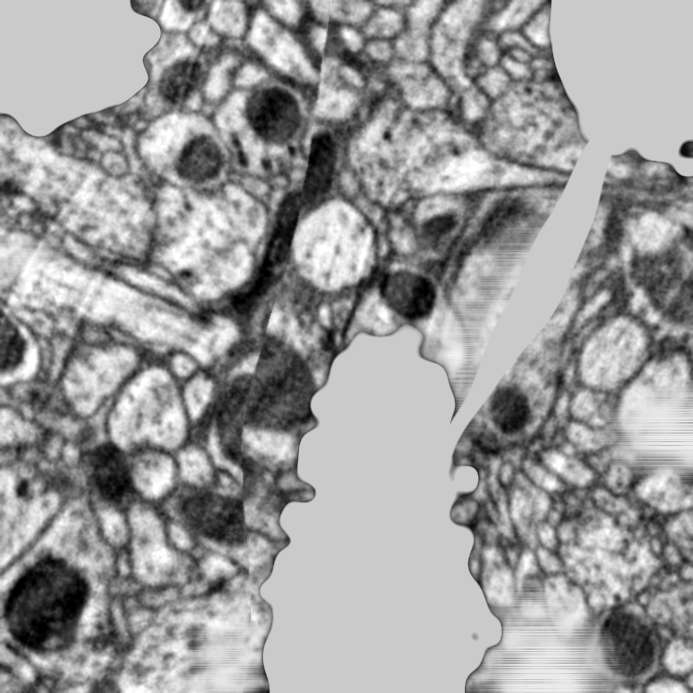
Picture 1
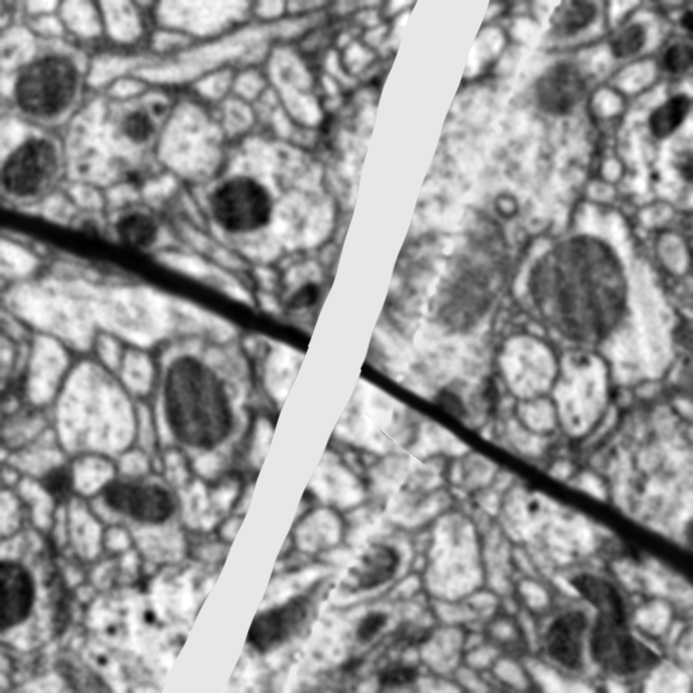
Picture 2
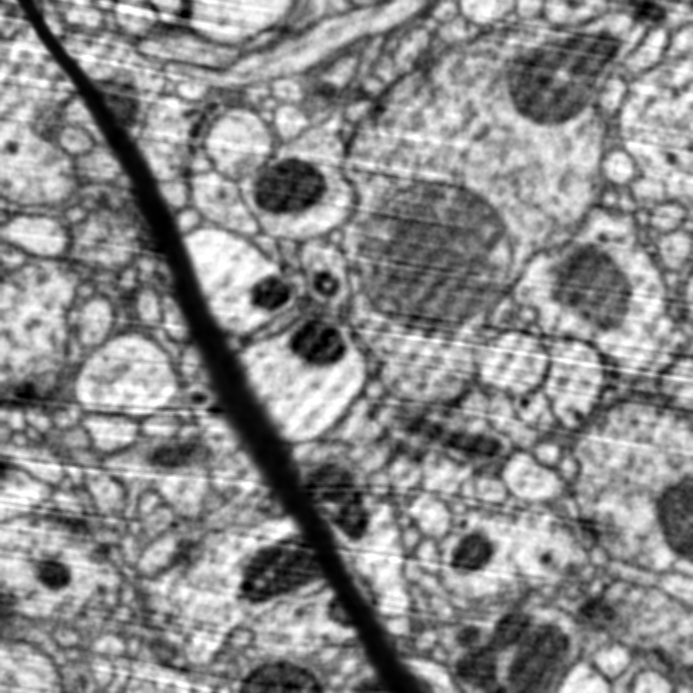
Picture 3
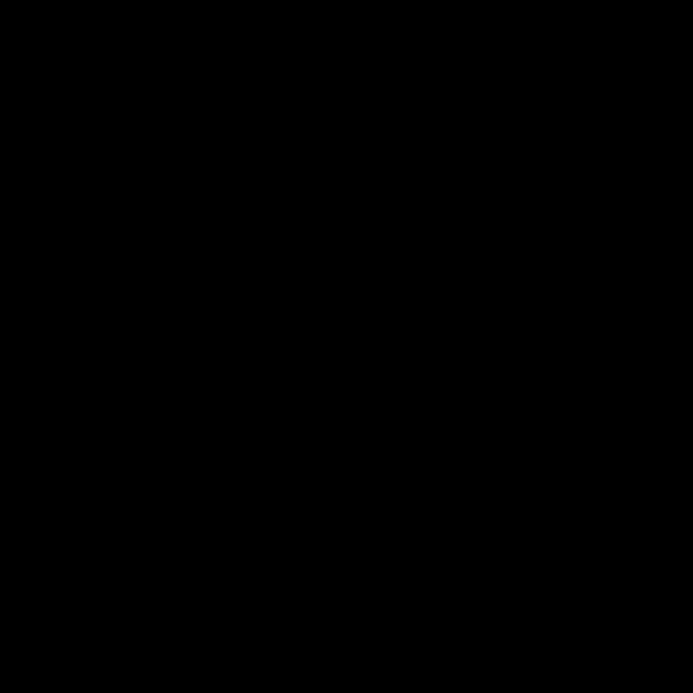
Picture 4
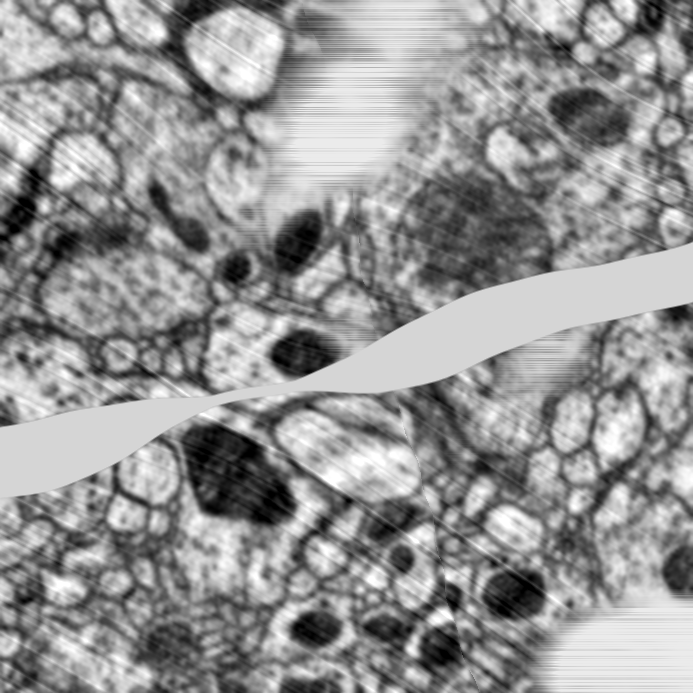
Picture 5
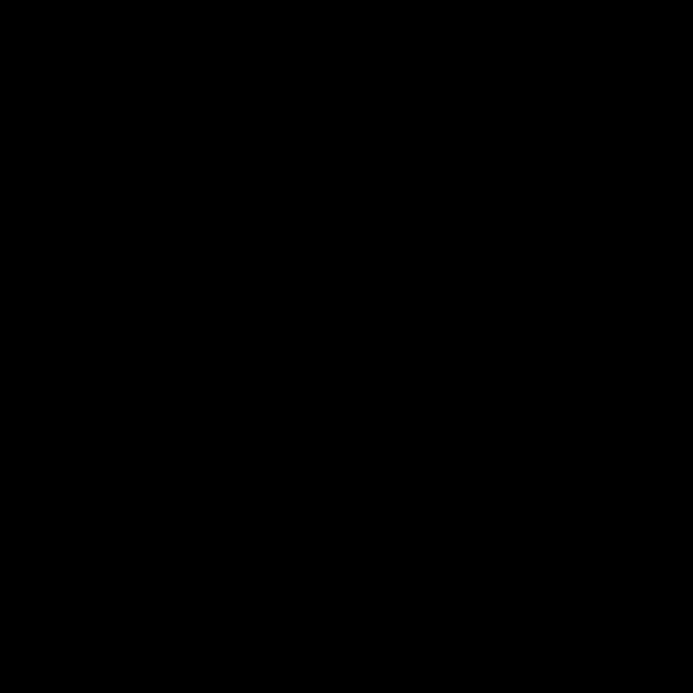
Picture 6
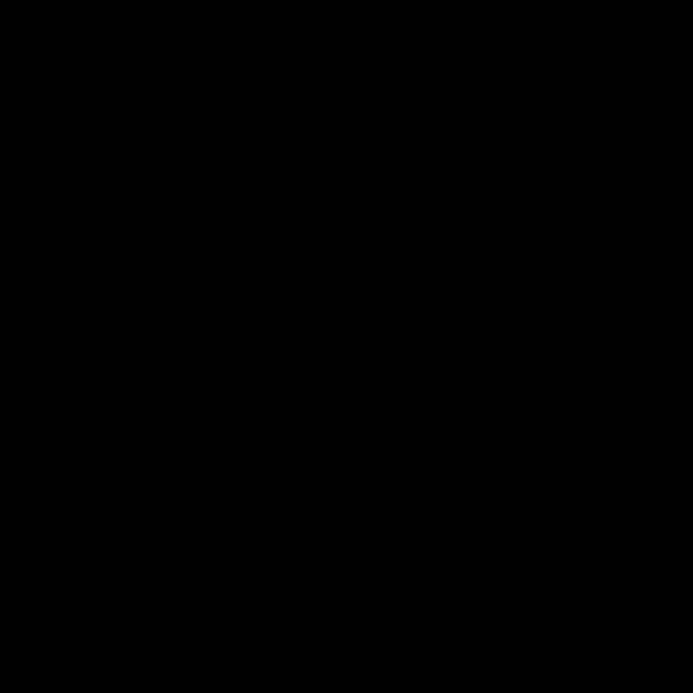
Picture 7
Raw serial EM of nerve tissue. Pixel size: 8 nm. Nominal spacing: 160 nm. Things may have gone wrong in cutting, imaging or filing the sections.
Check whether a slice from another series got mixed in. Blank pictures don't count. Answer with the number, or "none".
none

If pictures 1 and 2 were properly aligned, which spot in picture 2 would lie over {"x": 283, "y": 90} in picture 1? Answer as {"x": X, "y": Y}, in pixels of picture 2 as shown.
{"x": 154, "y": 97}

